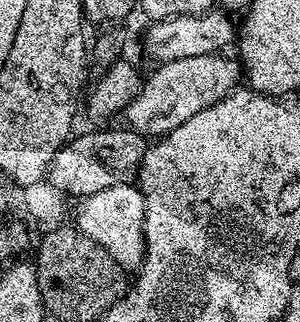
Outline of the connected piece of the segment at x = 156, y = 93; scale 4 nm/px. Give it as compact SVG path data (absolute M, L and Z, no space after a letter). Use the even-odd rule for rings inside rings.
M218 53L162 62L151 76L143 79L143 87L124 111L126 124L146 137L163 137L205 108L220 103L240 86L241 63L238 58L226 59ZM240 79L240 83L239 83Z

